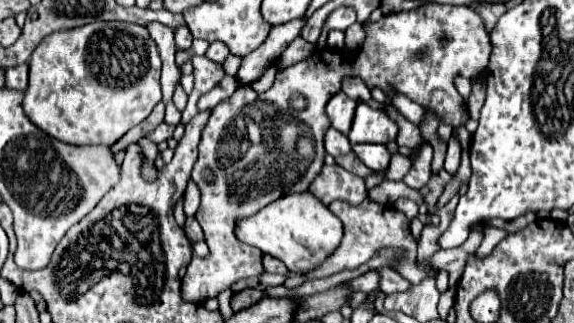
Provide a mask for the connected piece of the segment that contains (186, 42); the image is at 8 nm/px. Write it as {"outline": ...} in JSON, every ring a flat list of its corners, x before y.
{"outline":[[177,27,174,30,174,40,177,43,177,49,191,49,191,33,187,27]]}

